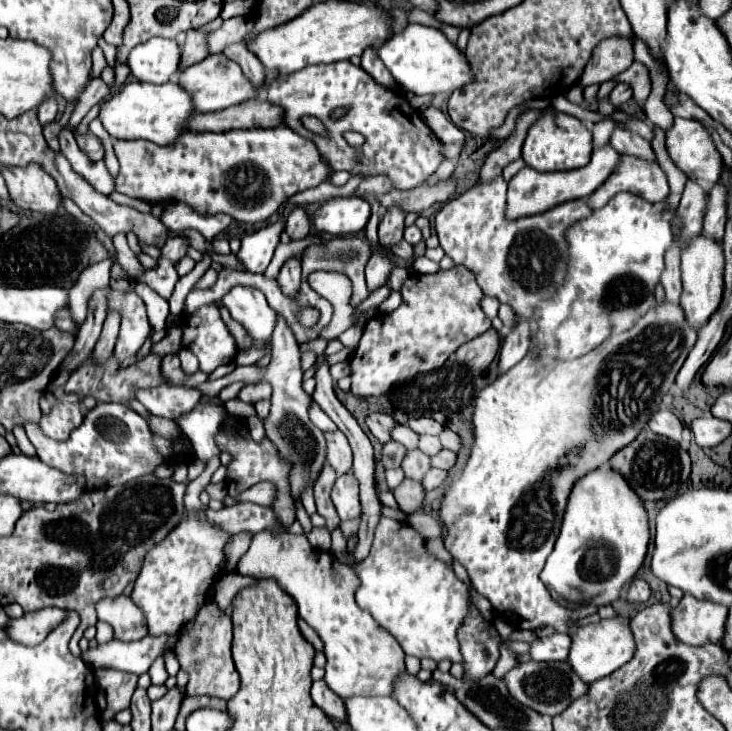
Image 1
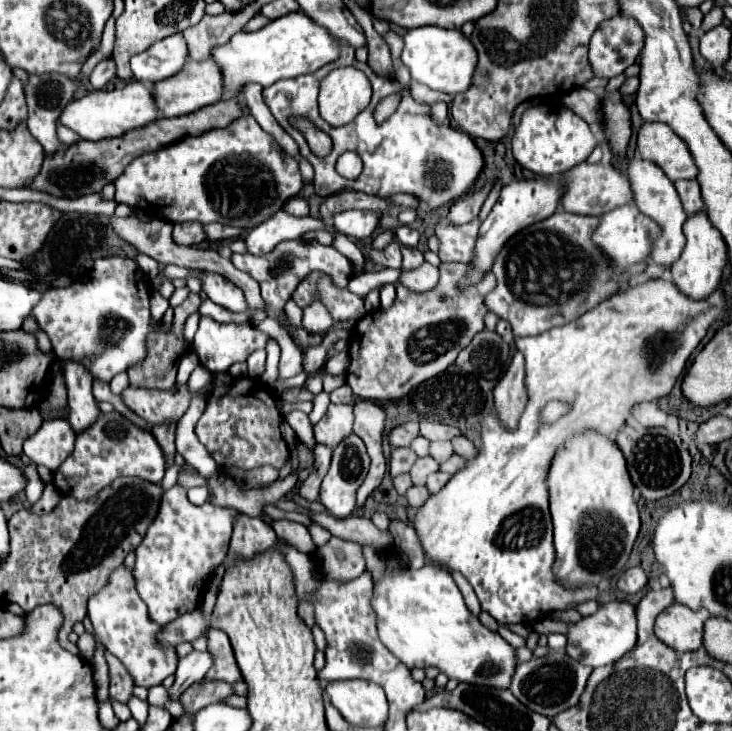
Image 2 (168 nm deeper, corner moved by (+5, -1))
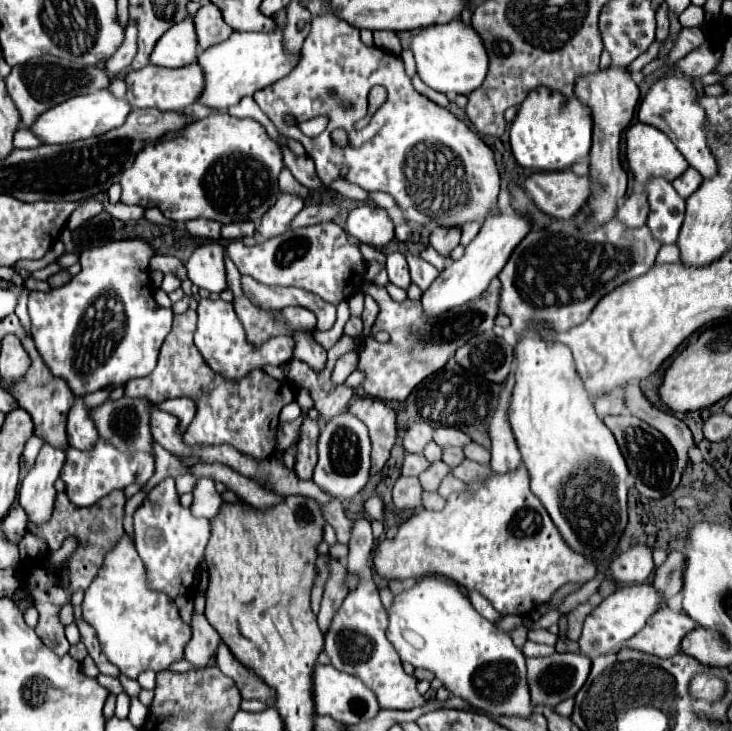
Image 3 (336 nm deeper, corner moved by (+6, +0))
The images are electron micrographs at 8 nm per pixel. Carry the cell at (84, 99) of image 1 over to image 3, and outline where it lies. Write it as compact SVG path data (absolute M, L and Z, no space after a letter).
M129 21L127 31L125 31L125 41L123 45L115 51L115 55L111 59L107 59L105 67L109 73L121 73L123 69L129 67L129 63L133 61L133 55L137 53L137 27L133 21Z

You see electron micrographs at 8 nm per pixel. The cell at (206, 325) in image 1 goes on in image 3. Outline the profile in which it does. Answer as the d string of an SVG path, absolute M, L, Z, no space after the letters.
M199 299L197 315L199 323L195 333L195 345L203 355L203 359L207 361L207 365L227 381L237 381L243 379L253 369L263 369L265 365L285 365L293 359L293 347L295 347L293 337L285 335L273 337L259 349L249 345L245 341L245 329L233 311L233 305L223 299Z

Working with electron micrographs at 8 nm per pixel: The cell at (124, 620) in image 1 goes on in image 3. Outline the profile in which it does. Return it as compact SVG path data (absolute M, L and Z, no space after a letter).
M127 533L115 543L113 551L109 551L109 555L105 557L105 563L101 565L101 571L97 573L93 583L85 589L85 599L83 599L81 607L83 607L83 619L97 631L101 651L123 675L127 675L131 679L137 679L137 675L141 671L151 669L151 671L159 673L159 671L167 669L171 663L181 661L185 645L191 639L191 625L187 625L181 619L177 605L169 603L167 595L161 595L159 591L153 591L147 585L145 563L141 563L135 543Z

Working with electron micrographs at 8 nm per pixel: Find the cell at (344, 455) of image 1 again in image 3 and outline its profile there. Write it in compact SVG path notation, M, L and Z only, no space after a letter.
M343 335L331 349L329 349L329 361L327 367L317 373L307 363L301 363L299 359L293 359L289 363L289 383L293 383L299 389L309 391L315 409L321 413L323 421L333 419L335 415L347 411L347 403L353 399L353 389L343 385L335 385L331 381L331 373L335 367L335 361L343 355L353 351L353 339Z

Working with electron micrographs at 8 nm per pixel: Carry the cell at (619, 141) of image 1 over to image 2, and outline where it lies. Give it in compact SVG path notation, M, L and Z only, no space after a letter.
M632 156L628 162L628 176L634 188L634 204L640 208L642 214L650 216L656 224L662 226L662 236L654 242L654 250L652 250L652 260L660 266L664 266L666 270L670 270L670 266L678 260L682 248L684 248L684 234L682 234L682 224L686 220L686 214L682 210L678 192L674 188L674 184L670 182L670 178L650 160L642 160L640 156Z

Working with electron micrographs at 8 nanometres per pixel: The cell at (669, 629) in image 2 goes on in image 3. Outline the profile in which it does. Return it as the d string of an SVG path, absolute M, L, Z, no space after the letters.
M663 607L659 609L657 613L653 613L647 621L647 625L637 633L633 635L633 639L629 639L629 643L623 643L623 647L629 647L629 649L637 649L637 651L645 651L649 655L657 655L657 657L673 657L679 653L679 645L681 645L681 639L695 627L695 621L685 615L685 613L675 613L671 611L669 607Z

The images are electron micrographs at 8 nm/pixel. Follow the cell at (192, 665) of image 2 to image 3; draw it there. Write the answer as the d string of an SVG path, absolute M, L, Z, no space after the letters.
M193 613L191 627L193 627L193 639L185 649L185 659L191 661L193 665L207 665L209 657L217 651L221 637L209 625L203 613Z

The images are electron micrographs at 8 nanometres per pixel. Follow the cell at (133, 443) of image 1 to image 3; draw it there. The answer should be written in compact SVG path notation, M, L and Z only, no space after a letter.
M99 439L97 445L87 453L69 447L67 461L61 471L61 479L67 485L69 499L79 507L89 507L89 505L97 503L101 497L105 497L109 491L125 489L131 483L147 483L153 473L155 473L155 459L151 455L121 453L115 447L107 445L103 439Z

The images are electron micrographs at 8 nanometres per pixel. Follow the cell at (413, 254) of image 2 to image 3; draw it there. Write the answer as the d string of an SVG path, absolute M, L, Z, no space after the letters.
M407 255L407 263L409 263L409 271L411 271L411 281L421 291L425 291L439 277L439 271L433 265L429 265L427 261L423 261L419 255Z

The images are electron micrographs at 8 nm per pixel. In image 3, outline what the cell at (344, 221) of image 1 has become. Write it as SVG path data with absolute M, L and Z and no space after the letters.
M359 205L347 217L347 233L361 243L383 247L387 245L393 235L393 221L389 219L387 211L377 205Z

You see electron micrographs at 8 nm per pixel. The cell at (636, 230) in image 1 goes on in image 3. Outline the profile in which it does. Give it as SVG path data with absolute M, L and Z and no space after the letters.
M631 193L625 203L617 209L617 219L627 227L643 227L647 223L647 215L649 203L641 193Z

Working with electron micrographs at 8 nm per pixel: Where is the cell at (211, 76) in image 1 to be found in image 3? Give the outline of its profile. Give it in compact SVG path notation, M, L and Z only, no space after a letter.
M197 63L179 69L165 69L157 65L145 65L141 71L129 71L125 77L129 89L129 103L133 109L157 107L159 111L183 111L187 105L195 103L203 91L203 71Z

